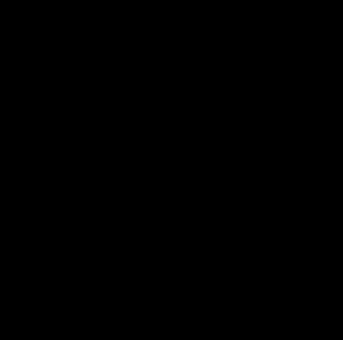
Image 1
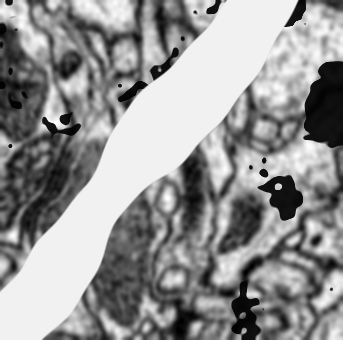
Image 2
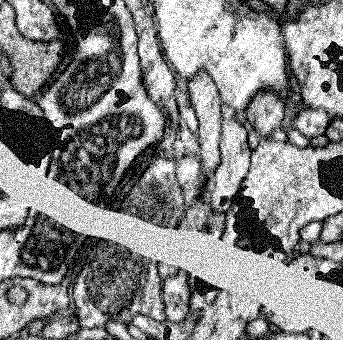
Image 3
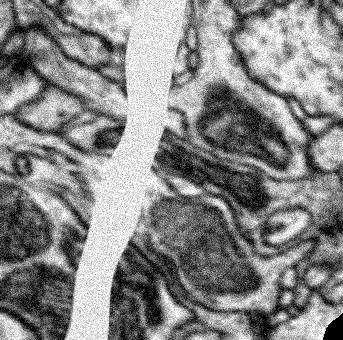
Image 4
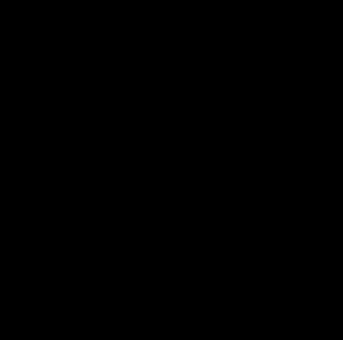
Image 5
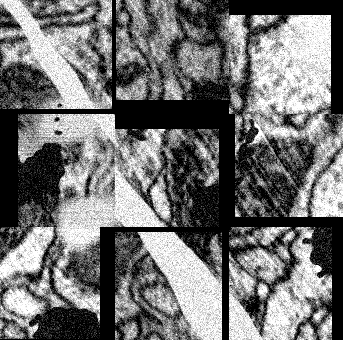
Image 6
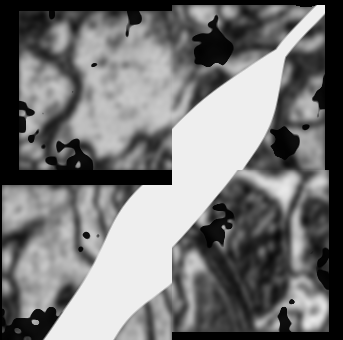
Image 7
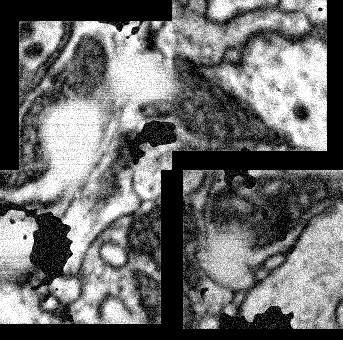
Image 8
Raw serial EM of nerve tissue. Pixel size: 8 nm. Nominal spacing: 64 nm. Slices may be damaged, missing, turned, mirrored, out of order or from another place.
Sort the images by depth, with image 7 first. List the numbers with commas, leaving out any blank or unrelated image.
7, 3, 2, 4, 6, 8

